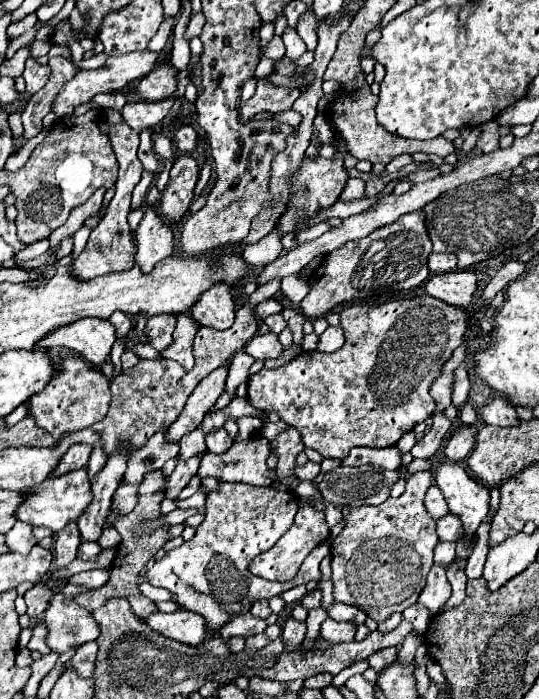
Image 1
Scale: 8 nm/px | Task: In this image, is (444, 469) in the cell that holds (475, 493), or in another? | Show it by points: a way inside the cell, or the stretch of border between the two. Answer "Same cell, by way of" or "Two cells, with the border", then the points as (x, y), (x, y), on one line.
Same cell, by way of (461, 480)

